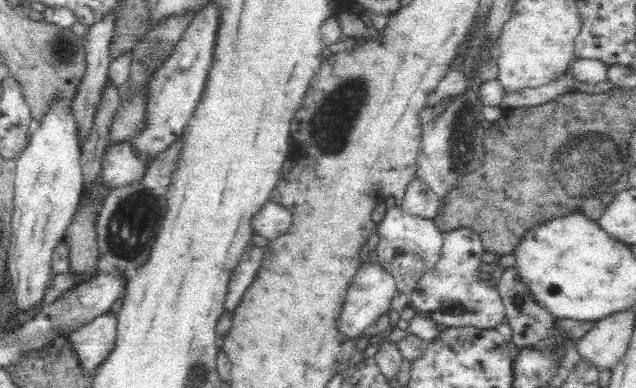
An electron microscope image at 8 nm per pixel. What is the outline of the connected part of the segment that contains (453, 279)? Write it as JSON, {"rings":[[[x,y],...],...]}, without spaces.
{"rings":[[[470,227],[444,232],[440,260],[416,285],[416,291],[409,297],[411,307],[416,313],[430,317],[437,324],[447,327],[473,326],[479,329],[493,329],[502,323],[506,316],[500,293],[480,271],[481,260],[485,252],[482,239]]]}

